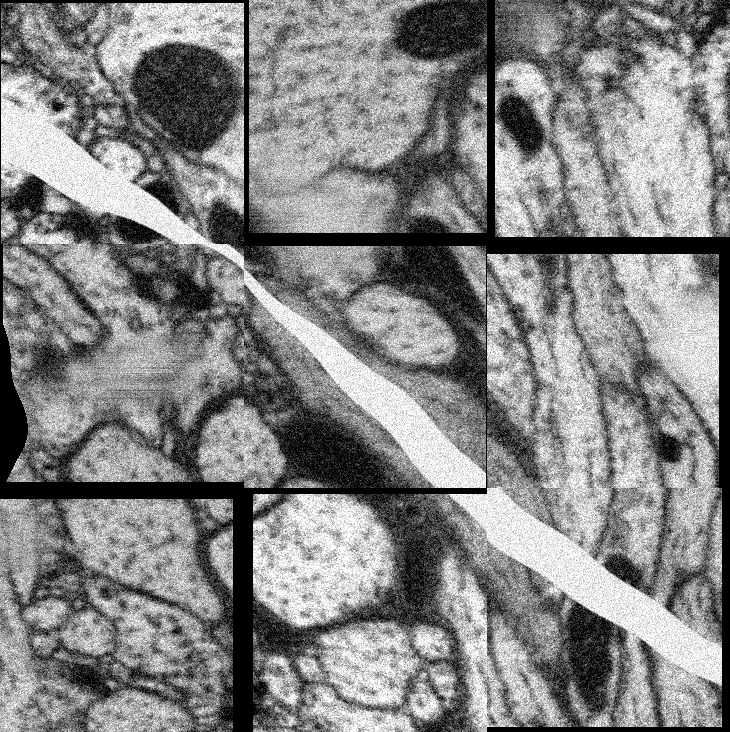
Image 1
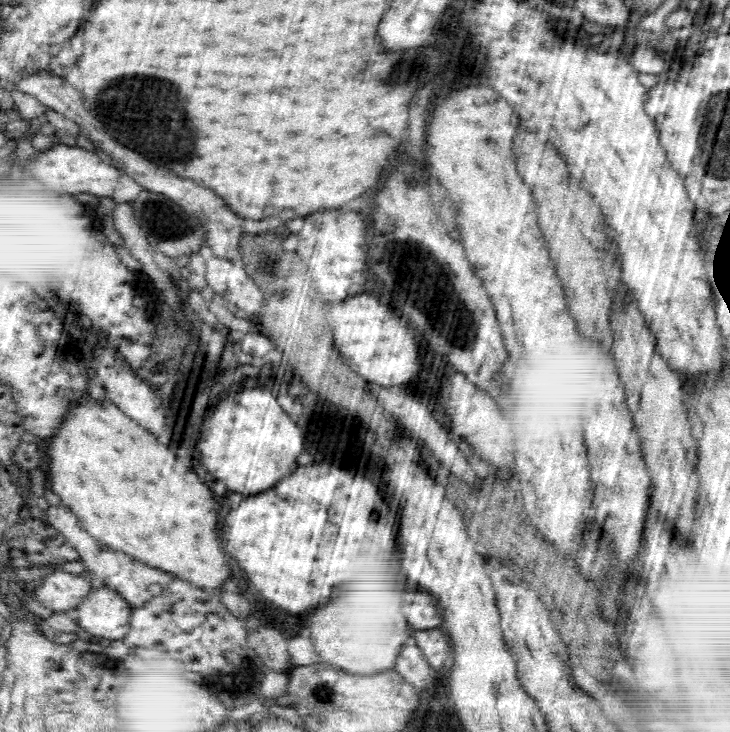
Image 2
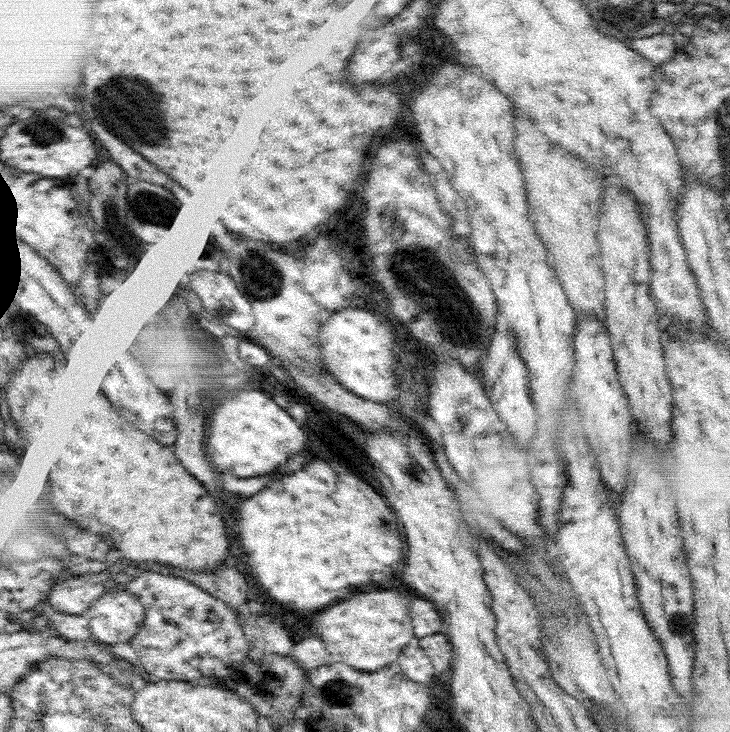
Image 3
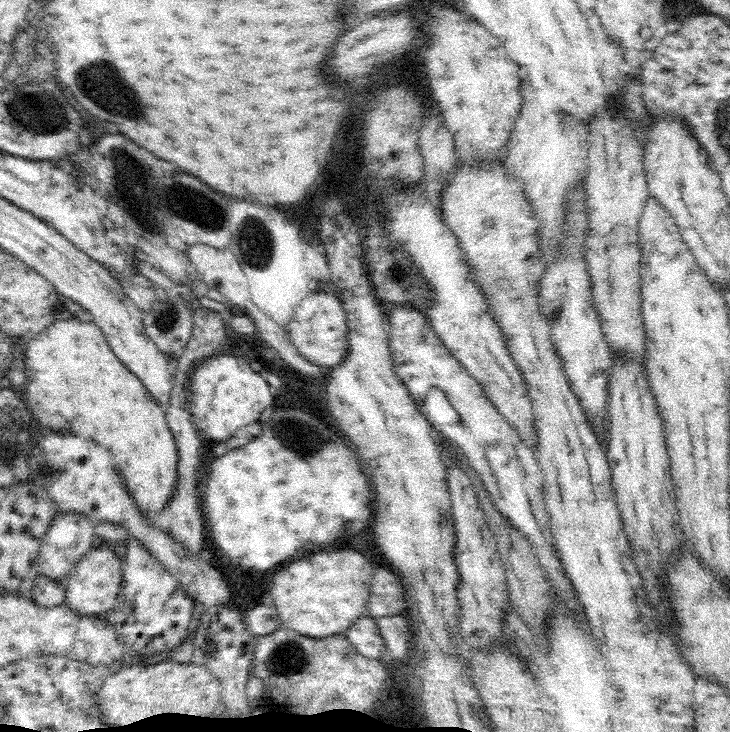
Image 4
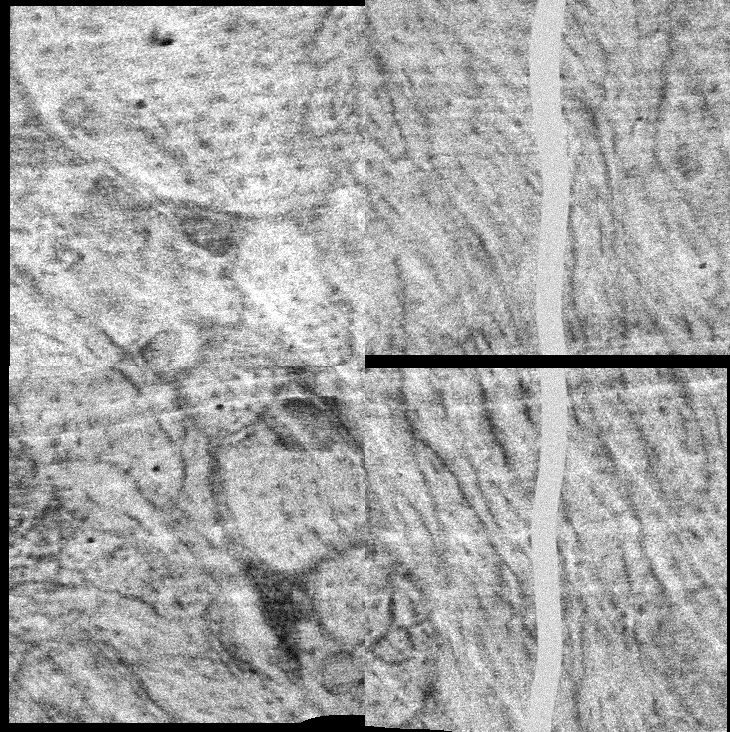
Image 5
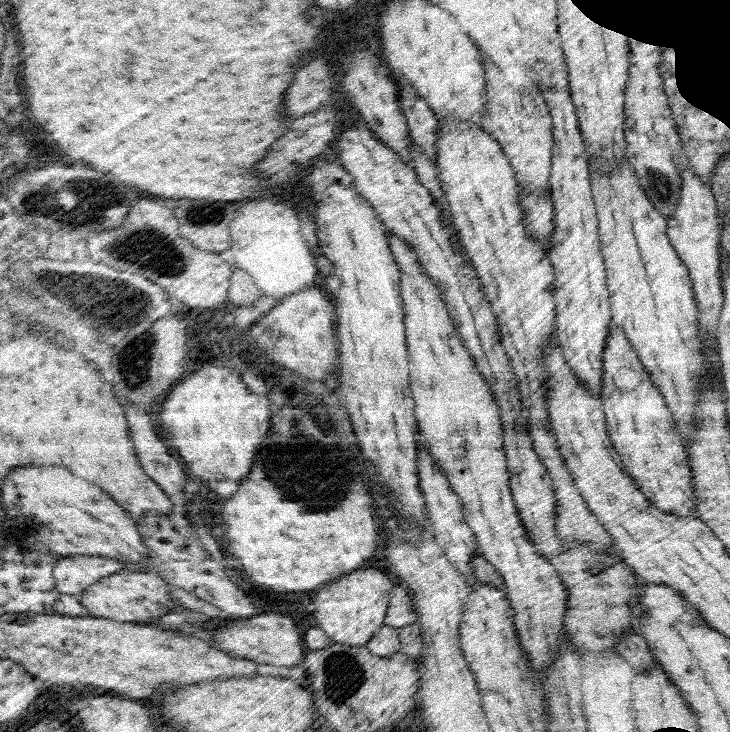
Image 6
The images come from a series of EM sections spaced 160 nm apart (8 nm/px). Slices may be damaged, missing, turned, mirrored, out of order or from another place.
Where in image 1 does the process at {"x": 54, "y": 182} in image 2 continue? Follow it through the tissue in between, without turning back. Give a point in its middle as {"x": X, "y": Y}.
{"x": 123, "y": 164}

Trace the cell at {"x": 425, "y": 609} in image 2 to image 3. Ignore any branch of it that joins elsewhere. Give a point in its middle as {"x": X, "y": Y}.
{"x": 427, "y": 622}

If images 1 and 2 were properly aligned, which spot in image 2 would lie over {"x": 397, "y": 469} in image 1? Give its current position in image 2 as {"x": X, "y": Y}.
{"x": 403, "y": 456}

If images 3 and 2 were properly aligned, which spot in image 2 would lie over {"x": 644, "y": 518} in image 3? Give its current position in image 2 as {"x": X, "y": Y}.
{"x": 654, "y": 518}

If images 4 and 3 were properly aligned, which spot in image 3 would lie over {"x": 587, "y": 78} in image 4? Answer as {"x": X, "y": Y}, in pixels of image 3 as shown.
{"x": 578, "y": 90}

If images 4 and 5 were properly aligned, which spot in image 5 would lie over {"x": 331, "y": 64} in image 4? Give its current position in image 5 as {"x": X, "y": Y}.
{"x": 330, "y": 67}

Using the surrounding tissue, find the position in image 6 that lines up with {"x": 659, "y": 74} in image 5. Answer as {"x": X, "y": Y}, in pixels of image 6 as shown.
{"x": 627, "y": 97}

